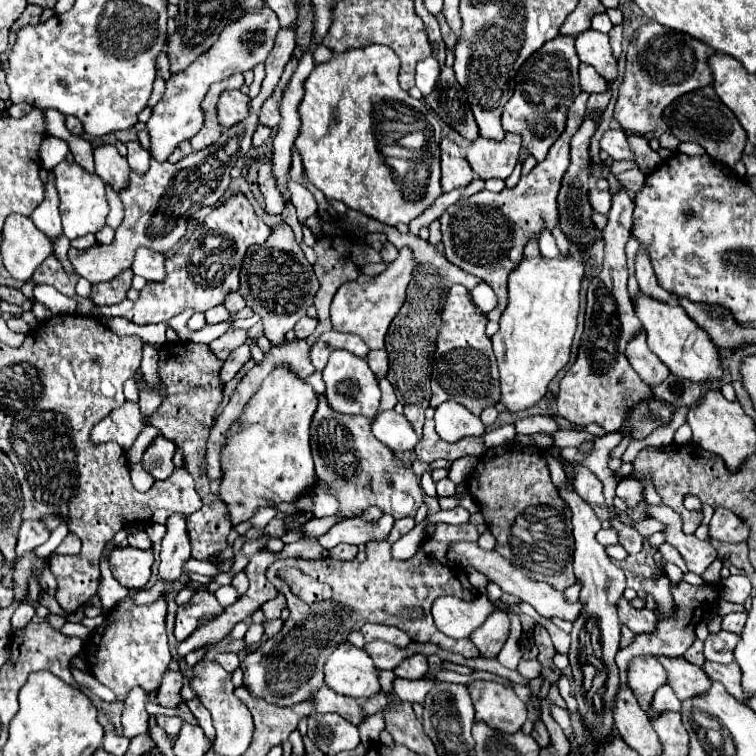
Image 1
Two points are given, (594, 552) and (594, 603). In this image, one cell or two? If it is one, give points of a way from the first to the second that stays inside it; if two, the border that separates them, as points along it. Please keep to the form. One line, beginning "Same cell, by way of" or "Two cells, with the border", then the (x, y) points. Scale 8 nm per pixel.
Same cell, by way of (587, 572)

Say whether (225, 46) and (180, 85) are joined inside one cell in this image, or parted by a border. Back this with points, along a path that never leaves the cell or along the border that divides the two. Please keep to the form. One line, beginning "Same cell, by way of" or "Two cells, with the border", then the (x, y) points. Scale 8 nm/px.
Same cell, by way of (186, 80)

